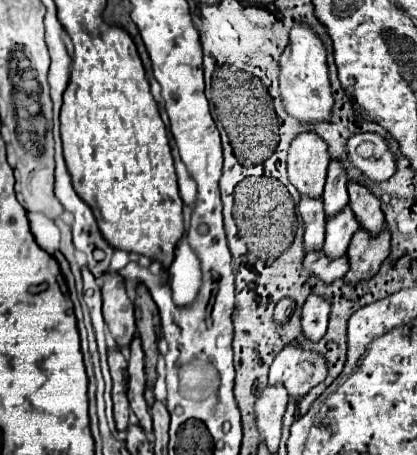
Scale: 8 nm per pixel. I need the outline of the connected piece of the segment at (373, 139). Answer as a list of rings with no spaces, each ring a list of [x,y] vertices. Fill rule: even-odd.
[[[357,134],[347,142],[351,162],[371,180],[389,180],[397,170],[397,160],[389,150],[385,138],[379,134]]]

